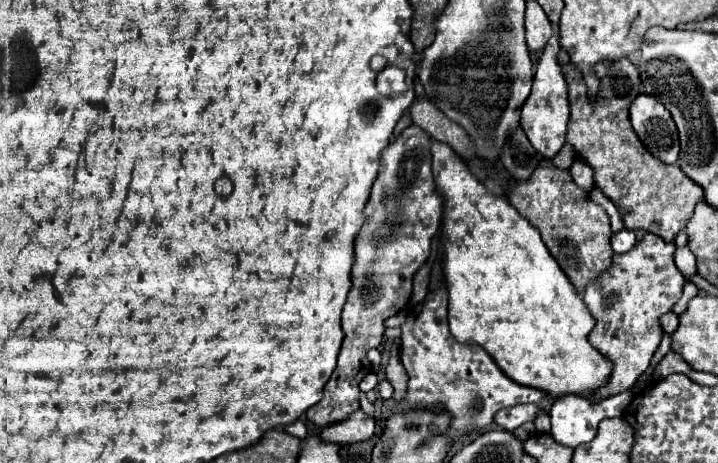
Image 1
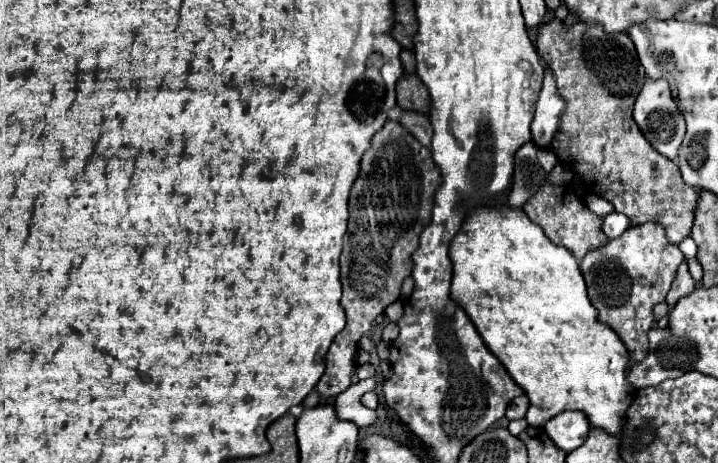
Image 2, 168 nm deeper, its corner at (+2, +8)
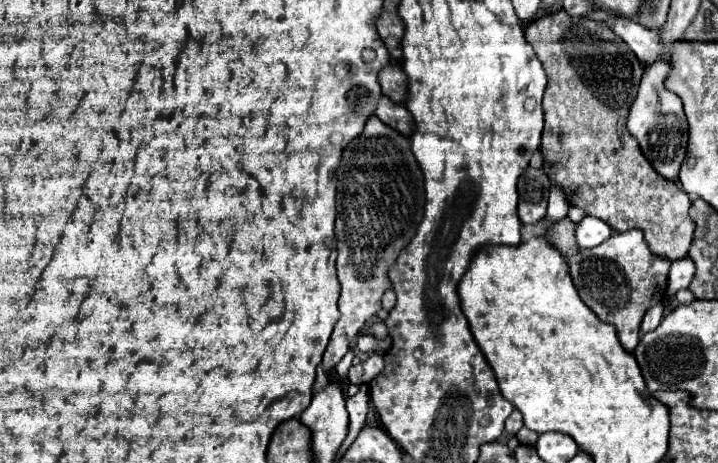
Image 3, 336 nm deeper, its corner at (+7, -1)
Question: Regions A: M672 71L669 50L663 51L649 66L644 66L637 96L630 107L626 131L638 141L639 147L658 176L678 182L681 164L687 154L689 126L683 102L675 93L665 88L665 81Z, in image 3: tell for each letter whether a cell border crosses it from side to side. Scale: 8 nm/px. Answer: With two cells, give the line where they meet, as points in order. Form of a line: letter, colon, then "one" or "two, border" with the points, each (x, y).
A: one

